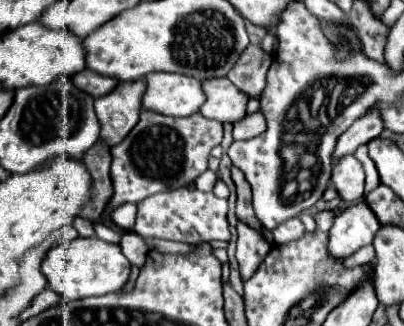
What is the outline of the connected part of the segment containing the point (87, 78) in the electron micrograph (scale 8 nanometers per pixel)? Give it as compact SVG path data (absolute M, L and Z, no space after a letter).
M89 68L81 70L79 74L75 74L73 82L75 82L75 86L79 86L79 90L83 90L83 92L95 96L95 98L109 94L119 84L117 78L101 76L101 74L97 74L97 72L89 70Z

